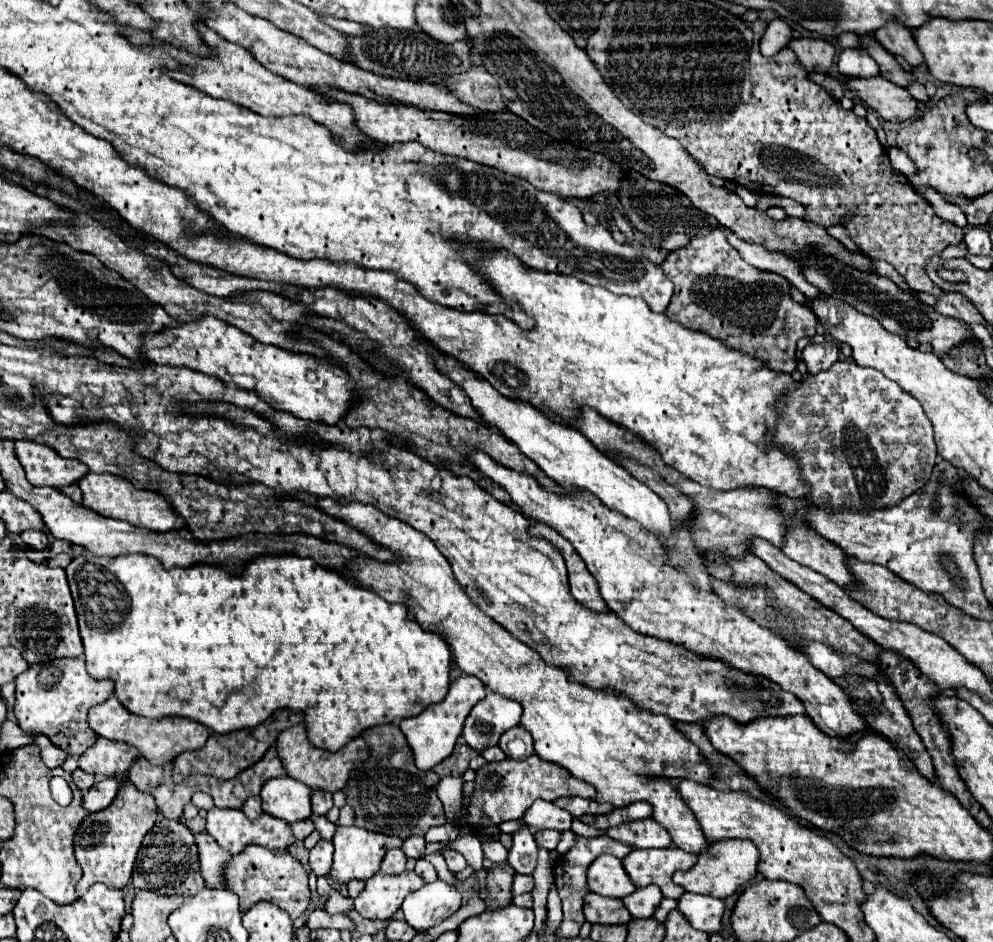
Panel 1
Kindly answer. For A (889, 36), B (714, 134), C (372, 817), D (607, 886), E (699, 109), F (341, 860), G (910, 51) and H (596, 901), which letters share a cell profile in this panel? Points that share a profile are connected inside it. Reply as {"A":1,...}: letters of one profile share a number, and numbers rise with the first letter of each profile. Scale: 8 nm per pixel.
{"A":1,"B":2,"C":3,"D":4,"E":2,"F":5,"G":1,"H":6}

